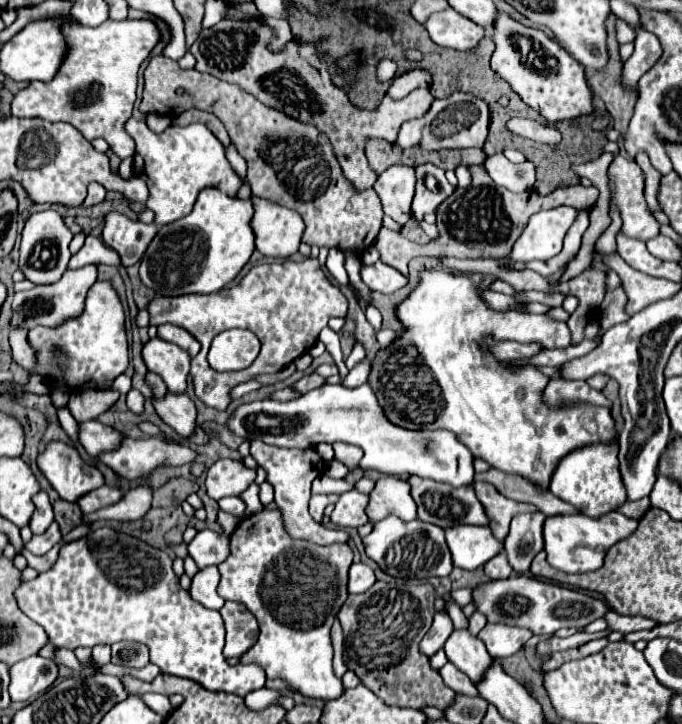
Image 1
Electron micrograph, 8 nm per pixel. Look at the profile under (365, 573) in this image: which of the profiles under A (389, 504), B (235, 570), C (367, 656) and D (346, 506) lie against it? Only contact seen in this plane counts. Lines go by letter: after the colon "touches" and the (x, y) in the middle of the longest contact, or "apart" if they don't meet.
A: apart
B: touches (347, 578)
C: touches (362, 592)
D: apart

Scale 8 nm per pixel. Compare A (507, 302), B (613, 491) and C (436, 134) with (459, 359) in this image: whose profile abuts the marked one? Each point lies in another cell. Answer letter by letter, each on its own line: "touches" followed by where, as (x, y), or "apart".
A: touches (490, 307)
B: touches (575, 450)
C: apart

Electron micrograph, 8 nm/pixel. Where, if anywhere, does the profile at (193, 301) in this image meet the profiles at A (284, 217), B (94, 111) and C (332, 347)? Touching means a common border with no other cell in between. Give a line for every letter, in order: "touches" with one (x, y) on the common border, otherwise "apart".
A: touches (282, 259)
B: apart
C: touches (320, 331)

